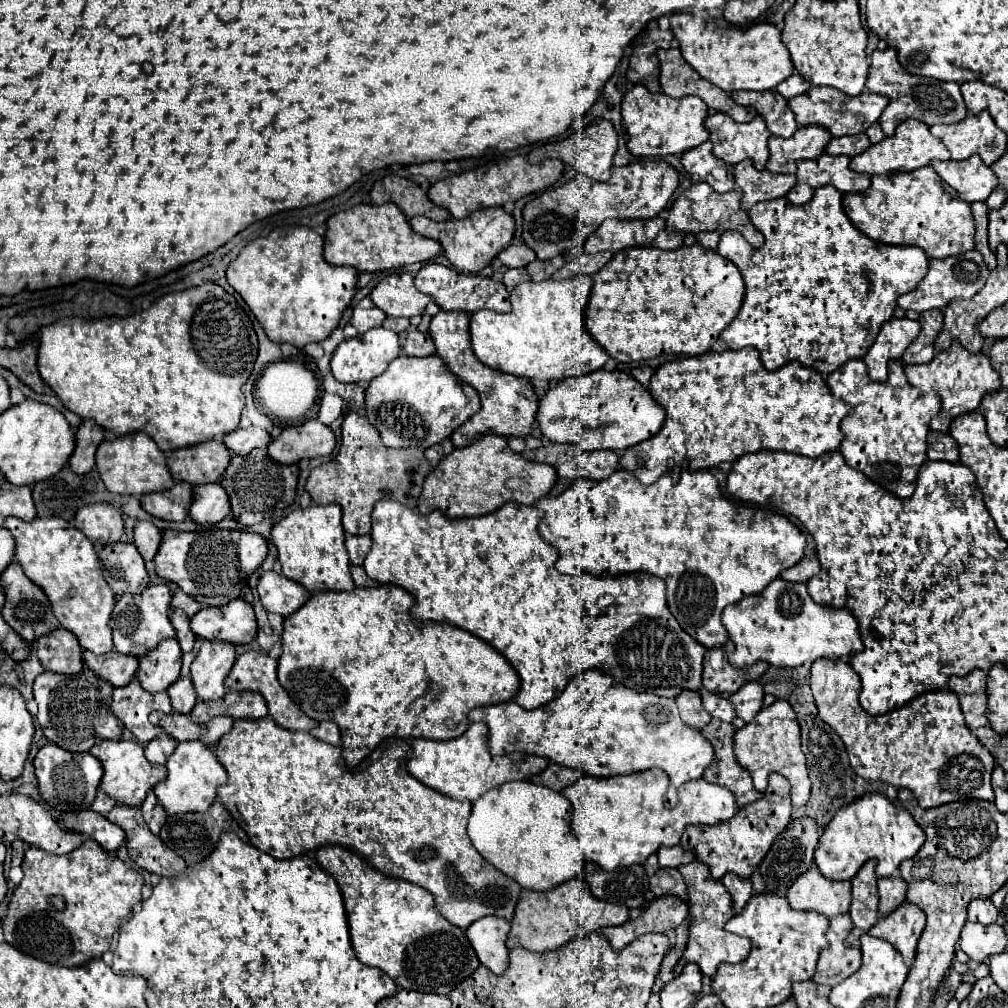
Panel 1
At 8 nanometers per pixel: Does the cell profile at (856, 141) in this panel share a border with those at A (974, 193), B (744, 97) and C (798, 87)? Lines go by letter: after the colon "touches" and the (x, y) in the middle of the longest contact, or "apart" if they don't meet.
A: apart
B: apart
C: apart

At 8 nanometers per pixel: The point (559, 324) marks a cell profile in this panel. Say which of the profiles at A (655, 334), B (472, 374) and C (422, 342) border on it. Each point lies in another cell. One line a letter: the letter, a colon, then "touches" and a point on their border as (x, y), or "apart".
A: touches (585, 321)
B: touches (486, 364)
C: apart

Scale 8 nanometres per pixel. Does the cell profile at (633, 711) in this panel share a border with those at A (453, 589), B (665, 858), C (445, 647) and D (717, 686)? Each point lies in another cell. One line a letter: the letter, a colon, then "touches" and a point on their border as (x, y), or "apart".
A: touches (602, 672)
B: apart
C: touches (486, 705)
D: apart

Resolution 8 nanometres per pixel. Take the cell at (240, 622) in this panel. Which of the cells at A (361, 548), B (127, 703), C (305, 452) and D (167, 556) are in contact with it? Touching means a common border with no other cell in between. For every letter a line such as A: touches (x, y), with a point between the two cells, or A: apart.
A: apart
B: apart
C: apart
D: touches (221, 605)

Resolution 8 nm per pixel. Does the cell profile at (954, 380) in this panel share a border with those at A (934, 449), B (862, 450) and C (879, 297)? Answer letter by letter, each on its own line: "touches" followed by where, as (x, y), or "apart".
A: touches (938, 431)
B: touches (924, 391)
C: apart

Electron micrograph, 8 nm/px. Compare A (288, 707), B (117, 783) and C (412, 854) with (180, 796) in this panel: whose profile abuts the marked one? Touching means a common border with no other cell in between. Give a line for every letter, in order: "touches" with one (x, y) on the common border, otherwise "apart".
A: apart
B: touches (161, 780)
C: touches (224, 770)

